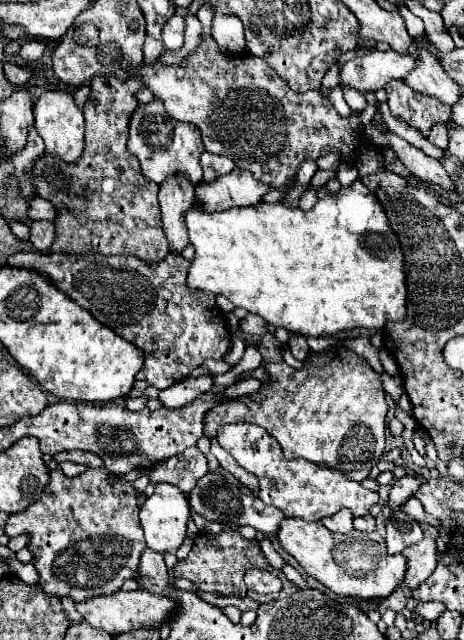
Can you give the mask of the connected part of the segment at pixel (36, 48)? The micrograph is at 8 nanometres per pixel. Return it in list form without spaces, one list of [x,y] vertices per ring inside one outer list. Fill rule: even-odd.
[[[27,41],[21,47],[19,55],[25,63],[31,63],[31,61],[39,61],[43,57],[43,51],[45,51],[45,47],[41,47],[41,41]]]

